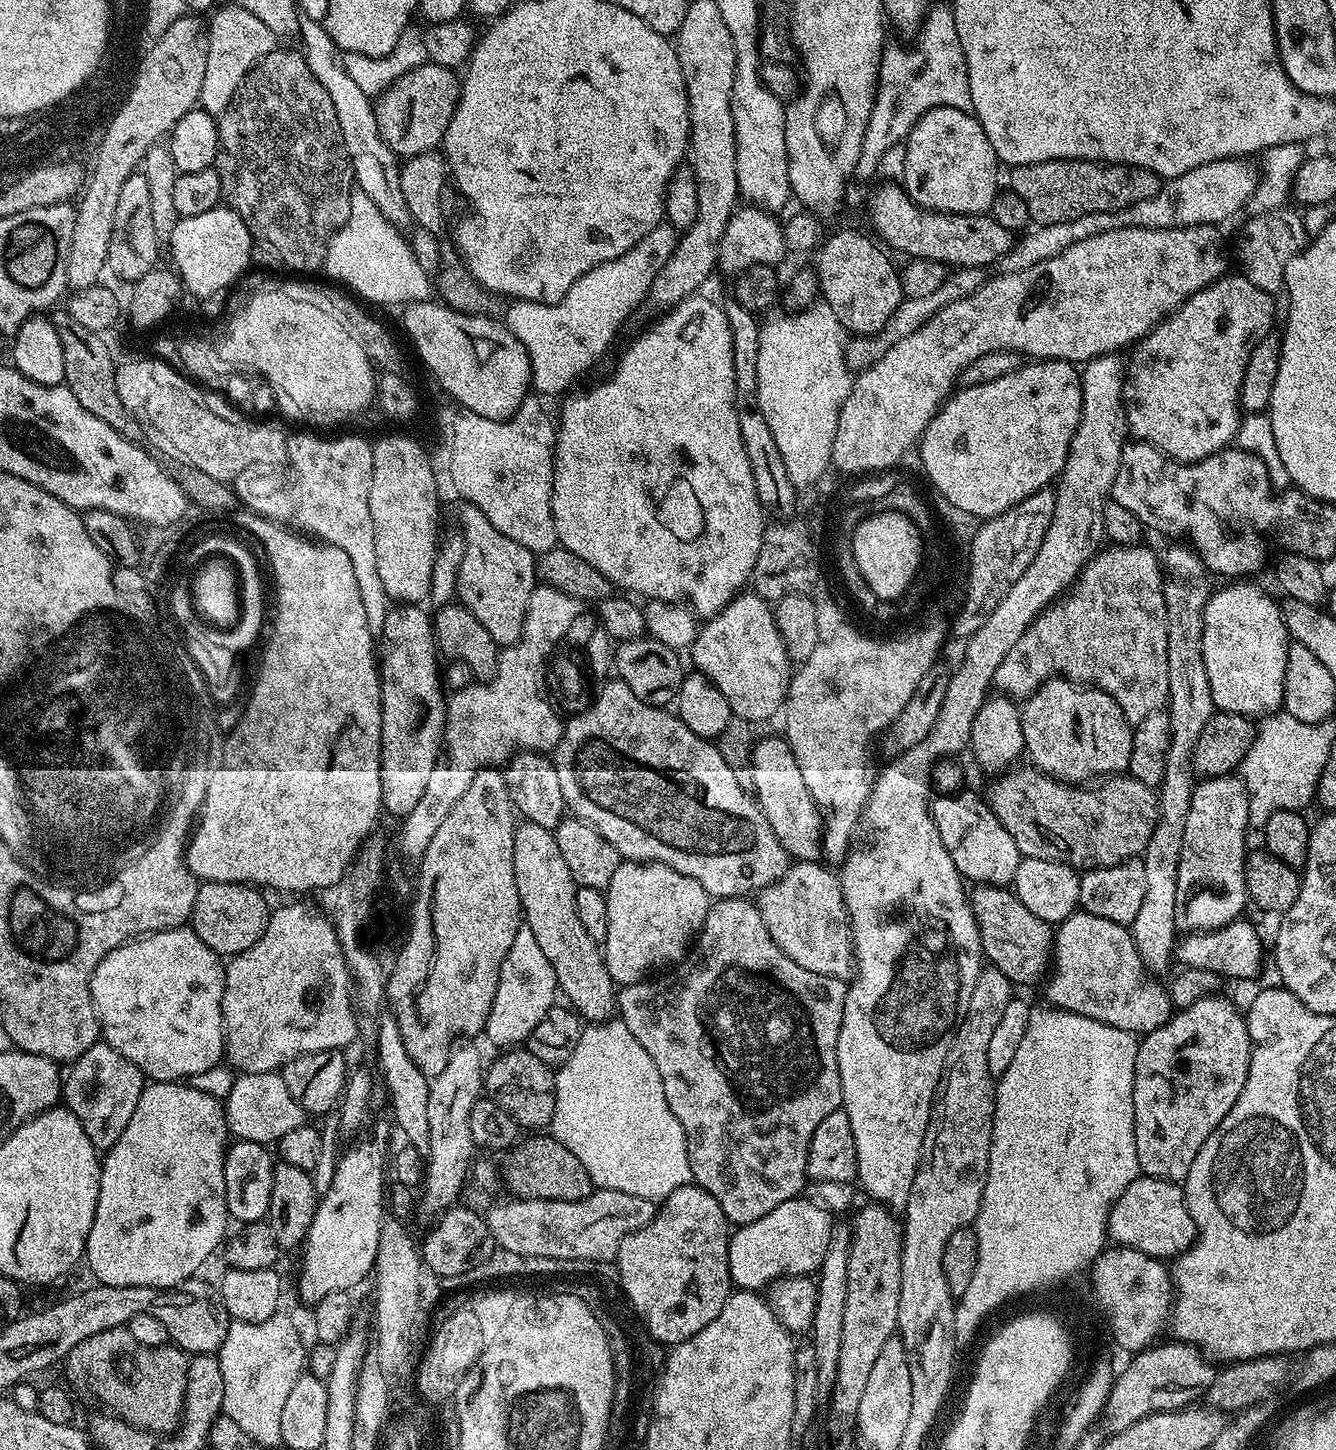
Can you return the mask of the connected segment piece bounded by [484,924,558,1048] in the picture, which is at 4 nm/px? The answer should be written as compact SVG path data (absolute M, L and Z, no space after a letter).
M521 925L518 934L515 935L514 943L510 946L510 953L503 960L502 970L499 972L498 992L490 1002L485 1015L484 1034L489 1040L498 1044L500 1048L516 1046L523 1043L532 1033L534 1026L545 1016L548 1009L555 1005L555 996L558 996L556 987L557 978L546 954L539 949L538 942L534 939L533 931L527 925Z

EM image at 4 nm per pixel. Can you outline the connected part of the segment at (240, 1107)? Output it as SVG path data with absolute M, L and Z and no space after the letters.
M279 1071L267 1072L266 1074L250 1074L249 1072L239 1073L235 1077L237 1080L228 1088L228 1097L223 1097L224 1117L228 1123L229 1133L237 1141L249 1140L252 1143L263 1144L265 1146L275 1145L290 1130L298 1130L306 1122L306 1113L298 1102L294 1102L294 1094L290 1094L283 1075Z

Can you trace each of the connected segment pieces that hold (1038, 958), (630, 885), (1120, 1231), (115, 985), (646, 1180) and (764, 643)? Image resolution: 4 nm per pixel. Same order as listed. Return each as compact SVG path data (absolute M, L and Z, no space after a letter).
M978 884L971 889L968 904L978 926L983 959L1002 974L1013 986L1020 984L1039 985L1045 979L1052 959L1053 925L1035 914L1030 914L1026 906L1017 898L1011 887L995 888L989 884Z
M622 862L606 891L608 929L602 951L606 970L616 986L637 984L657 970L679 964L704 925L710 907L706 890L694 878L686 878L686 874L678 874L665 864Z
M1143 1174L1137 1176L1114 1202L1110 1240L1113 1245L1133 1248L1157 1258L1175 1258L1188 1251L1196 1243L1196 1227L1190 1210L1186 1210L1183 1187L1170 1180Z
M191 927L167 928L165 932L149 932L116 948L98 966L92 975L92 1001L100 1020L103 1043L114 1046L118 1054L130 1058L134 1066L149 1081L170 1080L184 1082L188 1076L204 1076L225 1059L224 997L225 965Z
M619 1018L589 1023L580 1033L574 1054L559 1065L550 1132L586 1166L586 1174L590 1174L596 1188L622 1190L622 1194L638 1194L638 1198L662 1202L693 1183L688 1143L678 1118L674 1118L666 1102L658 1069Z
M751 590L741 591L726 607L716 615L707 617L696 633L690 655L693 667L704 674L725 695L727 702L737 719L760 722L772 717L783 707L788 693L788 684L792 680L794 664L788 659L786 641L776 626L776 614L773 605Z

